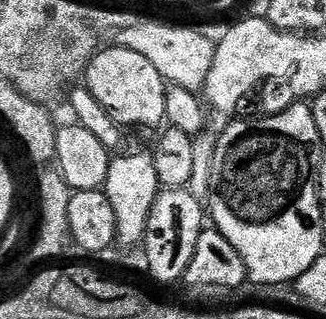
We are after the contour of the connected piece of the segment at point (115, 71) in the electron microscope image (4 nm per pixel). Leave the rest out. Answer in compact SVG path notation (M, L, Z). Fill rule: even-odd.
M121 47L103 48L95 53L84 74L85 88L110 113L110 117L119 126L126 125L158 125L166 119L166 86L168 82L144 59L144 55L136 55L136 51L128 51Z

